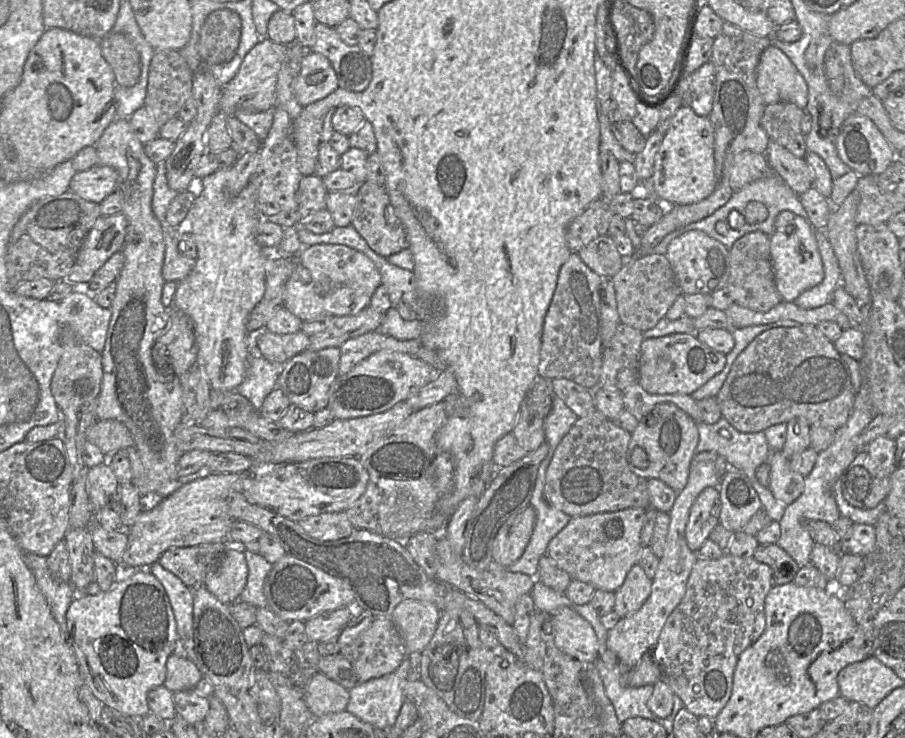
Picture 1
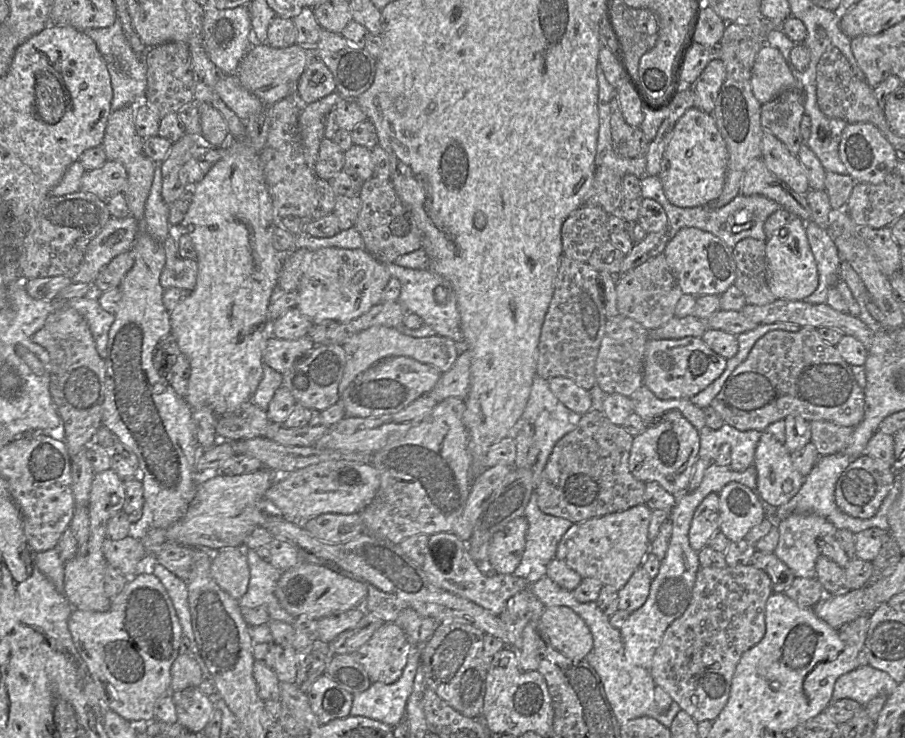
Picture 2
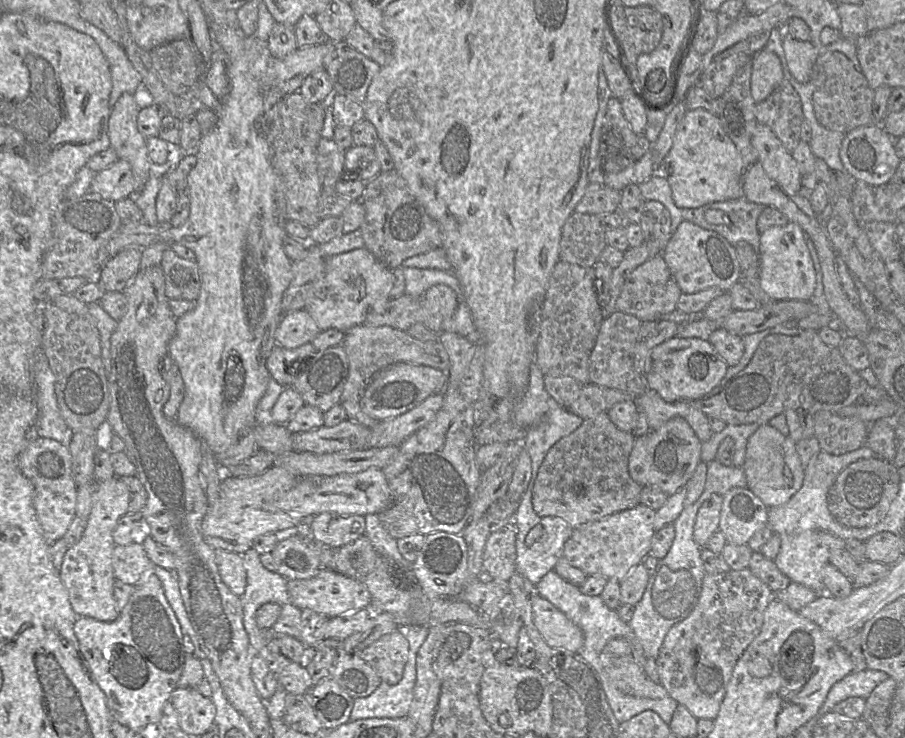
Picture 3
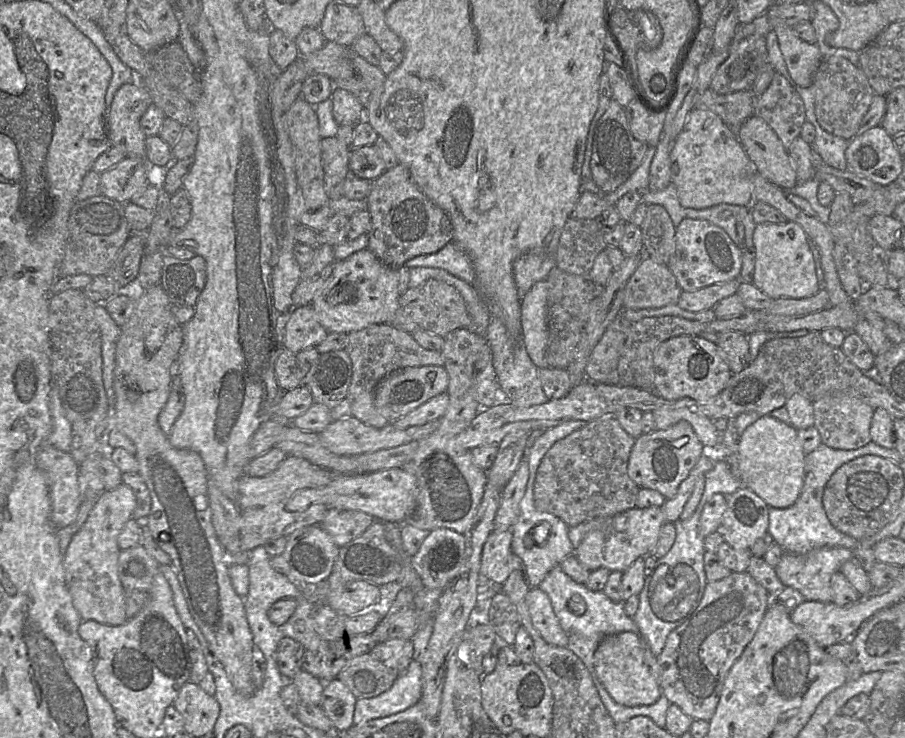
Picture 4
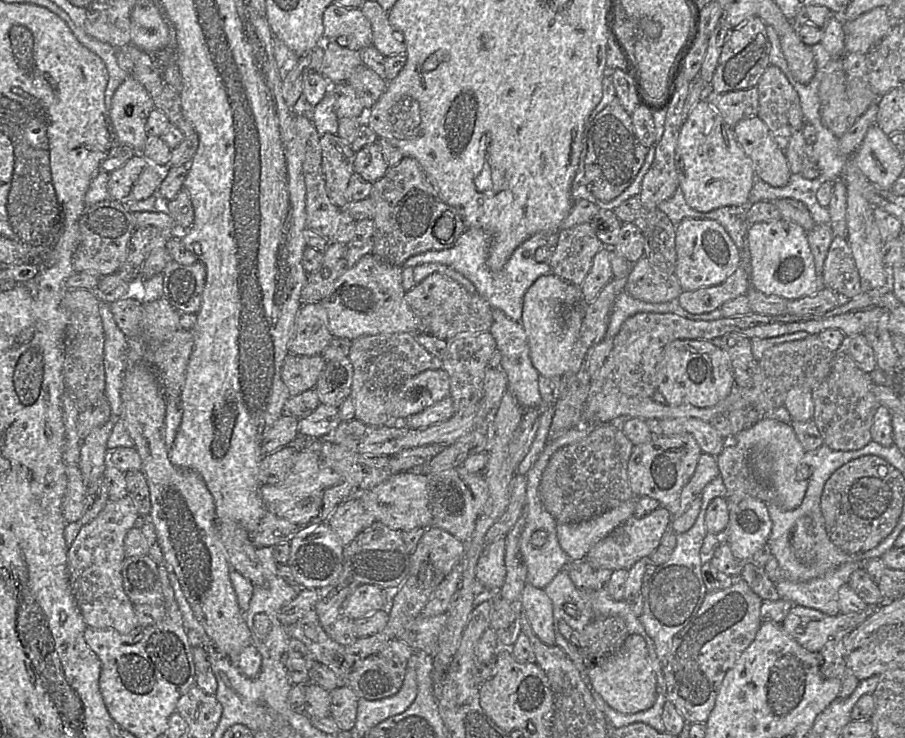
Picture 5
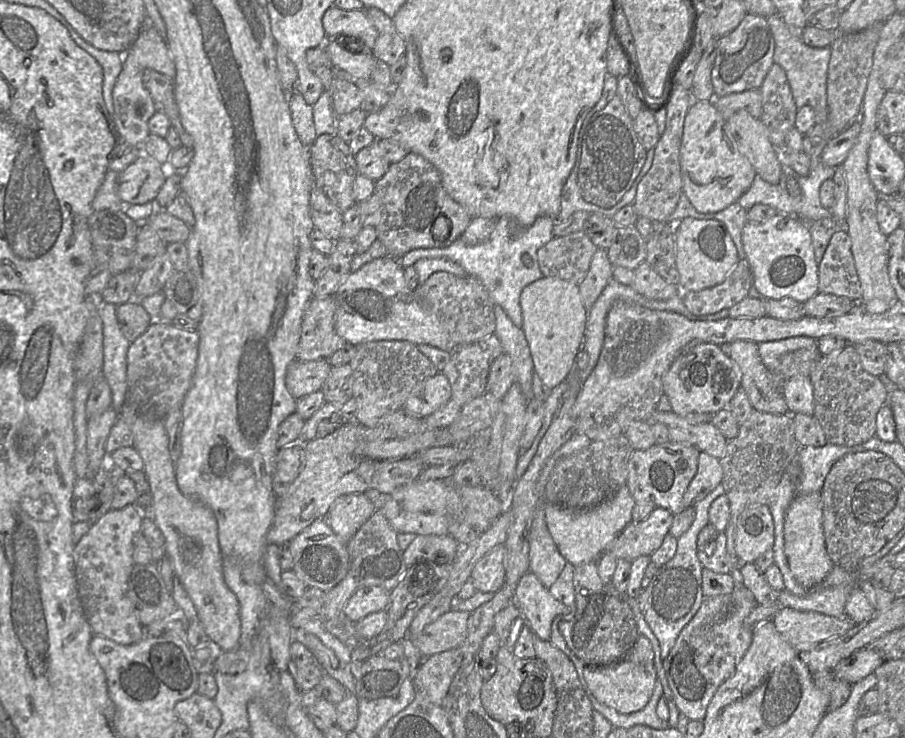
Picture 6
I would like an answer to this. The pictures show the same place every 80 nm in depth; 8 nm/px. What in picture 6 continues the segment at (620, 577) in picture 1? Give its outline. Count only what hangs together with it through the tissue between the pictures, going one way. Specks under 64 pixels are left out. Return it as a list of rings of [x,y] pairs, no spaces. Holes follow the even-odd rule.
[[[656,507],[643,521],[630,522],[615,538],[606,552],[617,559],[632,562],[640,556],[650,556],[660,548],[669,533],[674,515]]]

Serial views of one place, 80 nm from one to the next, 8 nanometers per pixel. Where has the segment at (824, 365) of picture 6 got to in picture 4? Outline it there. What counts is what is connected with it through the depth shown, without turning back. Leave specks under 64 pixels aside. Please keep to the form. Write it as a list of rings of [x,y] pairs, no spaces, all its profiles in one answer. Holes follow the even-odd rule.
[[[831,393],[812,403],[813,426],[818,430],[823,445],[834,450],[856,450],[871,442],[870,427],[875,409],[860,398],[846,393]]]

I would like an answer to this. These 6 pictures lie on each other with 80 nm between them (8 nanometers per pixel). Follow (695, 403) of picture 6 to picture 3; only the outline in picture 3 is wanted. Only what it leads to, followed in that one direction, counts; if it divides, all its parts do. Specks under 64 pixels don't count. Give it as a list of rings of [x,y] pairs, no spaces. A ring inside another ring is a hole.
[[[674,337],[652,349],[646,385],[667,403],[694,401],[708,396],[721,383],[727,369],[727,364],[708,341]]]

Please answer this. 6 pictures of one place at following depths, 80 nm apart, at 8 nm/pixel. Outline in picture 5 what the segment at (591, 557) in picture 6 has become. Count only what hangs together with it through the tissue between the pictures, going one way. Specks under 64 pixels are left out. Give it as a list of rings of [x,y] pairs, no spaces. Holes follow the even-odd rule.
[[[635,500],[578,523],[557,523],[557,538],[570,560],[584,560],[589,550],[634,514]]]

